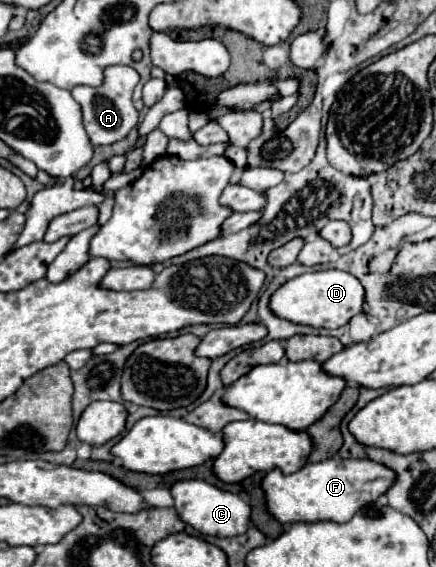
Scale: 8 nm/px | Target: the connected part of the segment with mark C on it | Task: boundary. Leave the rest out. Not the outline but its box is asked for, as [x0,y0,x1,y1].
[171,480,251,536]

